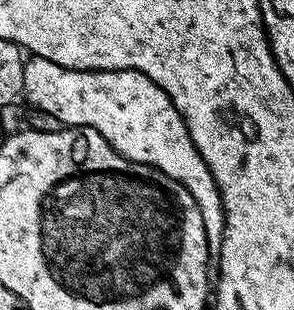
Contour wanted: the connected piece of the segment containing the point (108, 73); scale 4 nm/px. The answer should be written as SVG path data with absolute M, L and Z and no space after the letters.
M31 56L23 64L22 97L27 98L33 109L52 114L59 121L56 123L67 128L93 128L101 132L121 156L157 168L180 182L189 196L197 200L197 208L201 208L207 237L207 285L216 286L219 282L218 257L225 232L221 196L170 96L157 88L149 76L136 70L70 70L53 64L53 60Z

